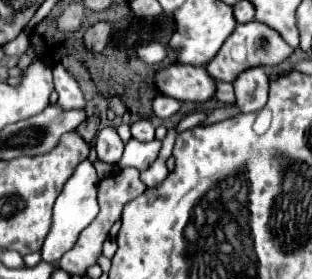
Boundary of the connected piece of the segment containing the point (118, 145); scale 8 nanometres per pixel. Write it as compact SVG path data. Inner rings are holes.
M107 126L97 134L95 150L97 150L99 160L103 160L107 164L117 164L123 156L123 148L125 148L125 144L121 142L121 138L117 136L113 126Z

